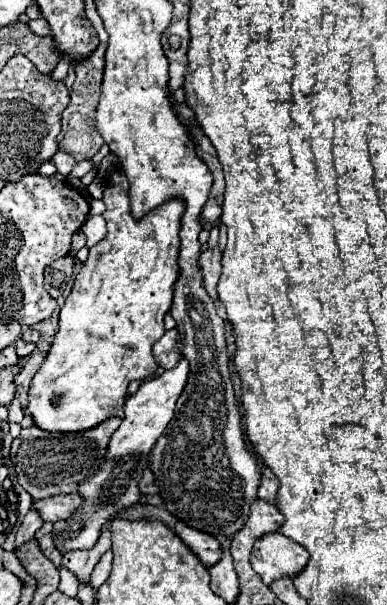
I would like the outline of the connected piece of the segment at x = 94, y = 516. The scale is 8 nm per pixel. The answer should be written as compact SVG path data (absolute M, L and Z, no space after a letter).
M183 358L179 360L175 368L165 370L161 376L143 382L139 390L127 398L125 418L109 440L99 472L95 476L89 476L83 484L79 484L77 494L83 496L81 508L75 510L67 520L53 524L51 536L55 540L55 548L61 554L83 550L83 548L93 548L95 540L99 540L99 532L107 528L107 524L113 520L113 516L119 510L131 508L141 502L143 494L139 492L137 484L143 476L143 470L149 464L149 452L153 444L157 442L157 438L163 434L169 420L173 418L175 402L185 388L187 374L189 374L189 362Z

